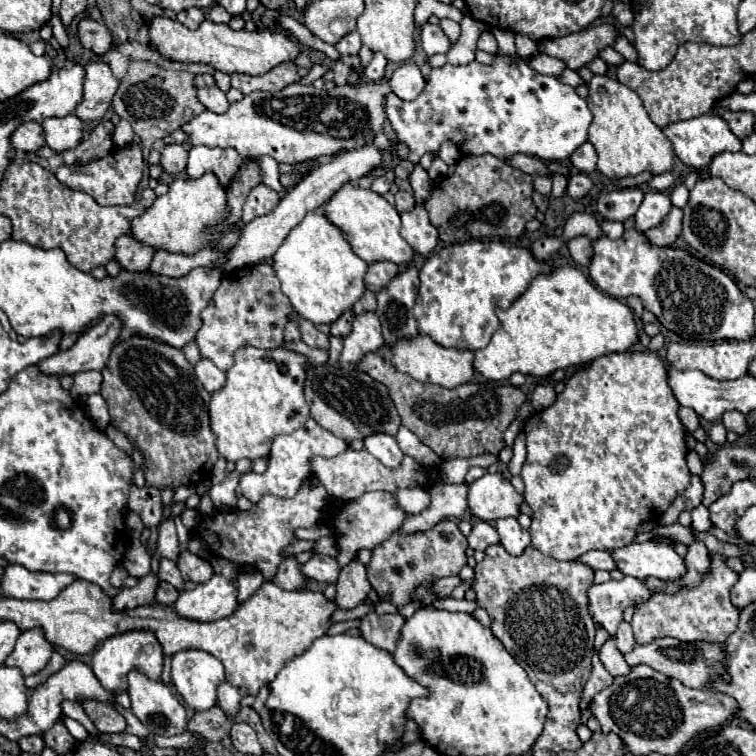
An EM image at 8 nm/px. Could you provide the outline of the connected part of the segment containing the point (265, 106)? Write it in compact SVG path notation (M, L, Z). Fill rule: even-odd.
M356 82L356 84L344 84L344 86L334 86L332 90L318 90L312 84L302 86L302 84L292 84L286 86L284 90L276 94L268 92L252 92L246 94L240 102L230 104L228 112L216 114L210 110L204 110L192 122L184 124L182 128L190 134L190 144L198 146L220 146L220 148L234 148L242 158L260 158L260 156L270 156L276 162L304 162L304 160L316 160L320 156L332 156L342 150L356 150L366 144L372 144L374 136L384 132L384 122L386 122L386 104L388 88L382 82Z

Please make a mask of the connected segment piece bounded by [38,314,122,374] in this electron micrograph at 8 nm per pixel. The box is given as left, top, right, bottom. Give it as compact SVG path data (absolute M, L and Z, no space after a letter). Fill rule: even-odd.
M116 314L104 316L88 328L72 348L56 352L38 364L44 374L76 374L82 370L102 370L108 362L110 350L120 338L122 320Z

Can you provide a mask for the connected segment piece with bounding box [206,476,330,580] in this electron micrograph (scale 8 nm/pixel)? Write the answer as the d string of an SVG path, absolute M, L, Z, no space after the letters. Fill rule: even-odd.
M314 476L308 482L304 482L304 486L300 488L300 494L296 494L296 498L268 496L256 504L254 512L240 512L240 510L216 512L210 520L206 520L206 528L208 528L206 542L220 556L232 560L236 566L252 564L264 574L266 580L272 580L278 564L282 562L282 558L286 558L284 546L296 542L294 530L316 526L322 518L322 508L328 502L330 502L328 492L324 490L324 486L320 486L318 478Z

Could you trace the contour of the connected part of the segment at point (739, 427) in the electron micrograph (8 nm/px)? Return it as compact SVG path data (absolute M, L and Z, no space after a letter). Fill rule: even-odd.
M736 410L726 412L726 414L722 416L722 422L724 422L726 430L732 430L732 432L736 432L736 434L744 434L744 432L746 432L746 418L744 418L740 412L736 412Z

